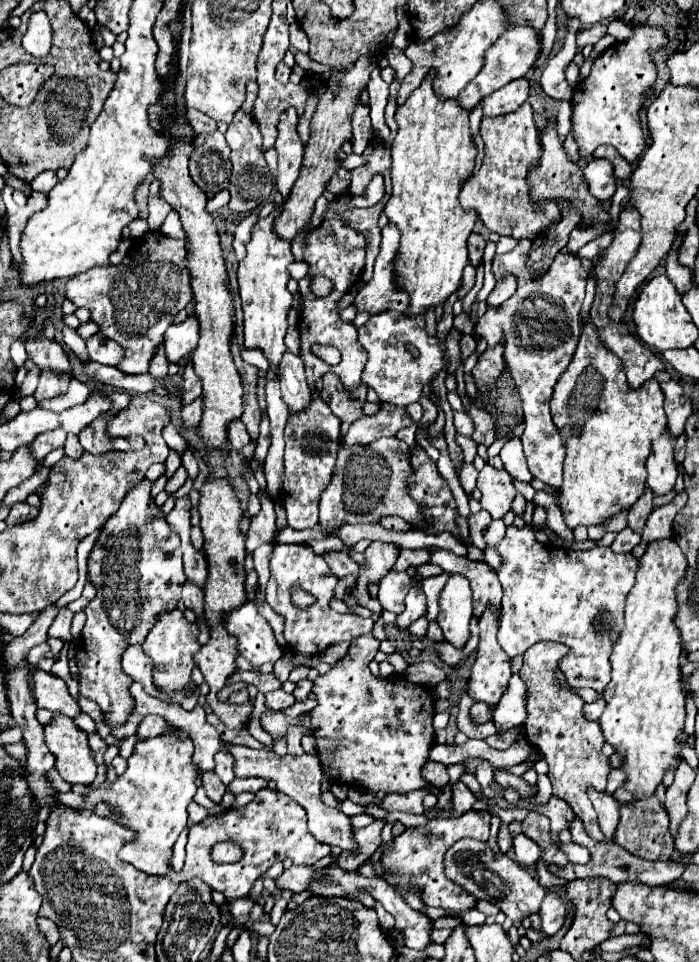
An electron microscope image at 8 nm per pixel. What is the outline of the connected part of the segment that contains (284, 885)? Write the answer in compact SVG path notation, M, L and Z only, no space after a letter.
M310 865L302 867L290 867L284 869L284 873L276 879L276 887L280 891L292 891L292 893L302 893L308 887L308 881L316 875L316 869Z

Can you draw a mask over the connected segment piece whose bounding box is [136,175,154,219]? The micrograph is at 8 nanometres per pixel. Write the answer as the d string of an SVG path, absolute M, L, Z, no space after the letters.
M152 175L144 177L142 185L138 185L138 189L136 189L136 191L138 191L138 193L136 193L136 205L138 205L138 211L139 211L138 218L140 219L148 218L148 195L152 179L154 179Z

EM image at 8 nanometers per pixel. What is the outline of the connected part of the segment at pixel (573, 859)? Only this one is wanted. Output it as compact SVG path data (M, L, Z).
M552 833L552 843L558 845L558 849L562 849L568 855L570 863L588 863L590 861L590 853L588 853L586 847L572 845L572 843L562 843L556 833Z

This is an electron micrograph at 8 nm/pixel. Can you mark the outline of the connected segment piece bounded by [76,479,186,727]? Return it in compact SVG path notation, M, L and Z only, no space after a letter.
M144 479L120 505L118 513L108 519L96 541L88 575L98 595L86 607L86 625L82 631L82 649L76 653L80 669L80 693L100 705L104 721L110 727L122 725L134 711L128 693L132 677L124 673L120 661L130 645L142 645L146 633L156 625L160 613L176 609L186 575L182 569L180 537L158 517L160 507L150 497L152 483Z

